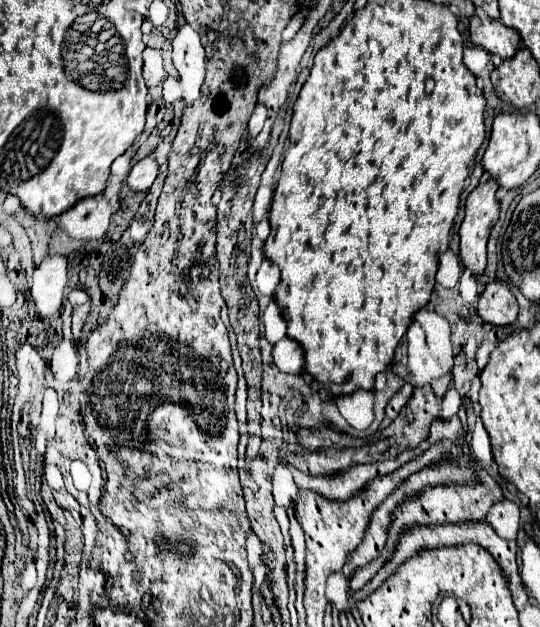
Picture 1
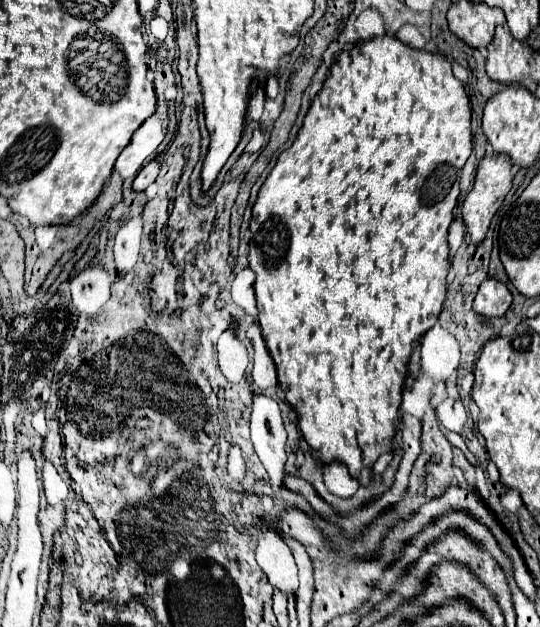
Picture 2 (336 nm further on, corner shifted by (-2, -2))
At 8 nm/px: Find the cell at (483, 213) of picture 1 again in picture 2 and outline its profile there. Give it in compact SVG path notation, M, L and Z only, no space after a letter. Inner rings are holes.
M485 155L477 167L477 175L475 175L475 183L471 193L467 195L465 203L463 203L463 223L467 227L469 239L473 245L479 245L485 239L485 233L489 229L489 223L495 215L495 211L501 207L505 195L511 189L511 161L507 155Z

